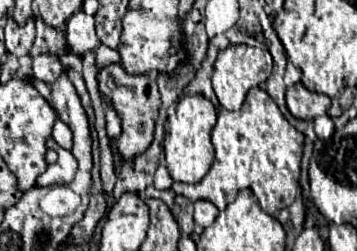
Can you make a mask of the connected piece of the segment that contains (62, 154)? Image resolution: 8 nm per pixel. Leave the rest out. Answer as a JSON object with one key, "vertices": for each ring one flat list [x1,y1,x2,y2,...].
{"vertices":[[57,148,57,162,49,164,47,170,43,174,39,174,39,178,35,180,37,186,53,186,53,184,67,184,75,178,75,170,77,170,77,160,75,156,65,150,65,148]]}

